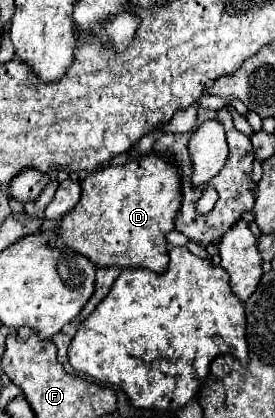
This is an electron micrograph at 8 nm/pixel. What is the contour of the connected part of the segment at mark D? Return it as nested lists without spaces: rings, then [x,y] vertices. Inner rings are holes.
[[[149,153],[143,157],[135,157],[125,165],[97,169],[97,173],[89,175],[81,183],[81,187],[81,201],[61,217],[55,248],[73,249],[87,257],[95,267],[143,267],[155,273],[165,273],[169,265],[165,235],[173,229],[175,215],[179,211],[179,173],[175,171],[175,167],[167,167],[167,163],[159,159],[159,155]]]

